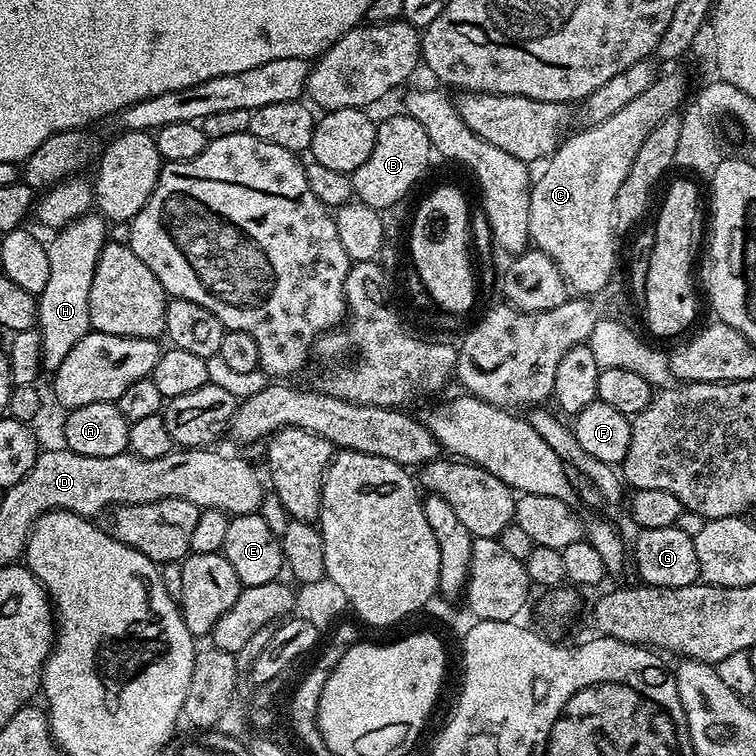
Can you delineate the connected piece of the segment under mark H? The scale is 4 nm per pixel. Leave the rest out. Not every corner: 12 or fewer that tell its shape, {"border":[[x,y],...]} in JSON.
{"border":[[79,216],[47,241],[38,293],[43,367],[55,370],[92,328],[90,282],[109,239]]}

